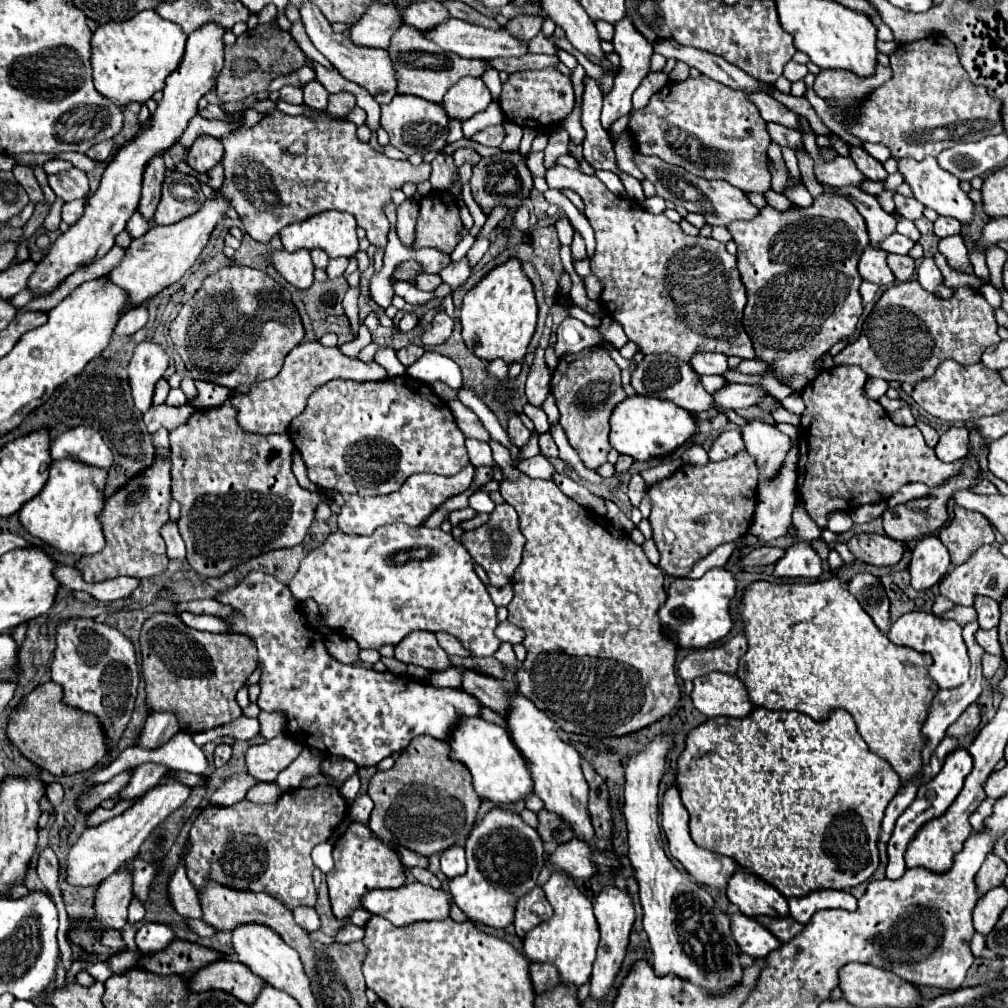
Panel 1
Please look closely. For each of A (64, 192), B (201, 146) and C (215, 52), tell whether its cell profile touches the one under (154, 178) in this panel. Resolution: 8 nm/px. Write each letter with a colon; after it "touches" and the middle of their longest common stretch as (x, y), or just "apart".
A: apart
B: apart
C: touches (142, 176)

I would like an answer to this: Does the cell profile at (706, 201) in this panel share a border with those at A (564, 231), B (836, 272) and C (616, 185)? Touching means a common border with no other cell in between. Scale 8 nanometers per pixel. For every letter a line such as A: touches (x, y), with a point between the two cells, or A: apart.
A: apart
B: touches (743, 219)
C: apart

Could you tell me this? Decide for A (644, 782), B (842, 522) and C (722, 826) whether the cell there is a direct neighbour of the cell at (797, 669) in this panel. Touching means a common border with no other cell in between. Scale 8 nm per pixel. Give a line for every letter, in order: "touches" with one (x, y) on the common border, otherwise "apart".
A: apart
B: apart
C: touches (854, 723)

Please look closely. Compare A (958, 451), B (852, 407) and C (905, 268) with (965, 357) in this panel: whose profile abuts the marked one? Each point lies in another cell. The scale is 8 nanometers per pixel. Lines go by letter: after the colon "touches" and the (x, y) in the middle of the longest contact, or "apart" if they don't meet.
A: apart
B: touches (856, 365)
C: touches (904, 281)

